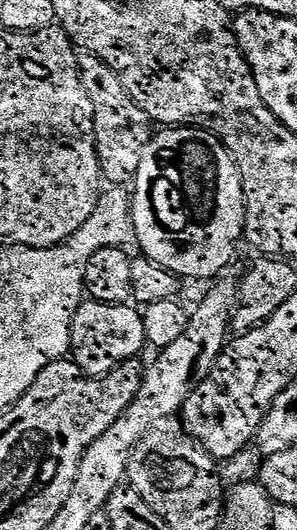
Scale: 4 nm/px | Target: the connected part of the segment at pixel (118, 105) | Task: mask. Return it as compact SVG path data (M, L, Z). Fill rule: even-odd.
M78 50L77 68L81 70L83 89L87 89L87 97L91 97L93 132L104 182L109 185L132 184L139 173L139 161L143 161L143 149L147 149L151 138L151 120L139 105L135 105L123 81L102 59L89 51Z

